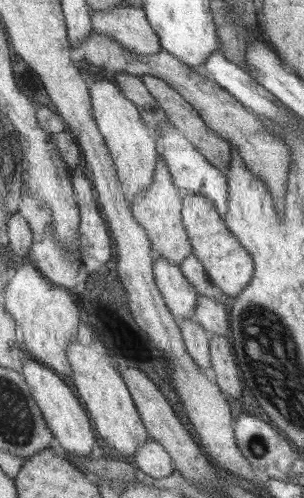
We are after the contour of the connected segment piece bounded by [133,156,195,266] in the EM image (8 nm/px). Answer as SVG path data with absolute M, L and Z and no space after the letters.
M161 156L161 160L157 162L155 168L155 182L153 186L143 192L141 196L137 196L137 200L133 202L133 214L137 216L137 222L149 232L151 240L153 240L153 254L155 256L165 256L167 260L175 262L175 264L183 264L189 256L195 254L195 246L193 240L189 238L189 232L185 228L185 220L183 220L183 204L185 204L185 194L183 190L173 182L173 176L169 174L169 168Z

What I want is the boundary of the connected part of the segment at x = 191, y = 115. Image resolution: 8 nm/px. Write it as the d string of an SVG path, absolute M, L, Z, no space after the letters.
M147 74L147 76L141 76L141 80L143 80L143 84L149 88L151 96L153 96L157 102L161 102L161 106L163 106L165 112L167 112L169 122L175 124L175 126L199 148L199 152L205 154L207 160L209 160L213 166L217 166L217 170L221 170L221 174L225 174L227 168L229 168L229 160L231 160L231 144L225 142L221 136L217 136L217 132L213 132L213 128L209 128L209 124L201 118L199 110L197 110L191 102L187 102L173 86L169 86L163 78L157 78L157 76Z

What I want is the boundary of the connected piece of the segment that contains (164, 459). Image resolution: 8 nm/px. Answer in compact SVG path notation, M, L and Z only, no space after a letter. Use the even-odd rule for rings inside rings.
M149 438L149 442L141 450L137 450L131 462L135 462L135 466L141 472L145 472L157 482L169 478L175 472L175 458L167 452L167 448L161 442L153 438Z

